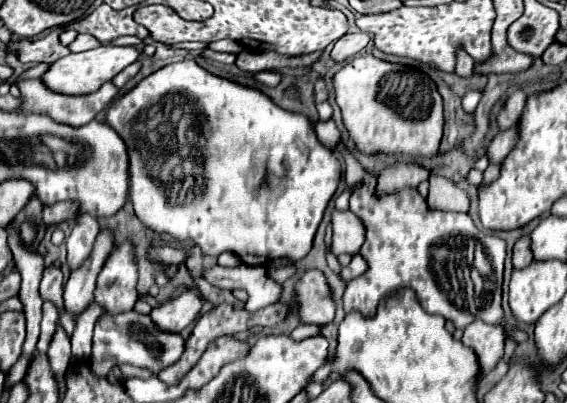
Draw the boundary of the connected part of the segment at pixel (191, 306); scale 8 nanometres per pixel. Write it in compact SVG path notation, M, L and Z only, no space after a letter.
M184 291L176 299L164 303L160 307L154 307L148 315L150 315L152 323L156 327L160 327L160 331L180 333L200 315L200 309L202 309L200 297L194 295L192 291Z

